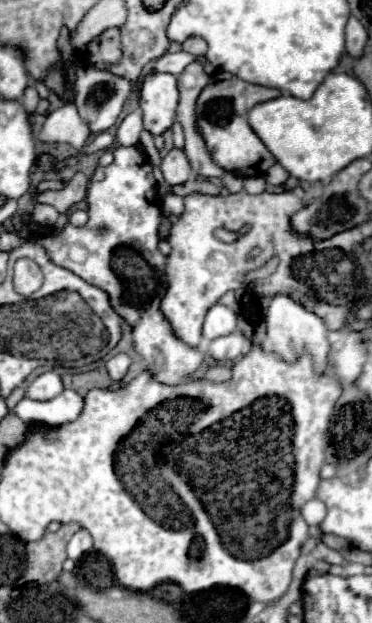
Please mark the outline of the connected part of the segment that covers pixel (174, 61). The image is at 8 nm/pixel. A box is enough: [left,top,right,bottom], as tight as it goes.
[153,52,207,74]

